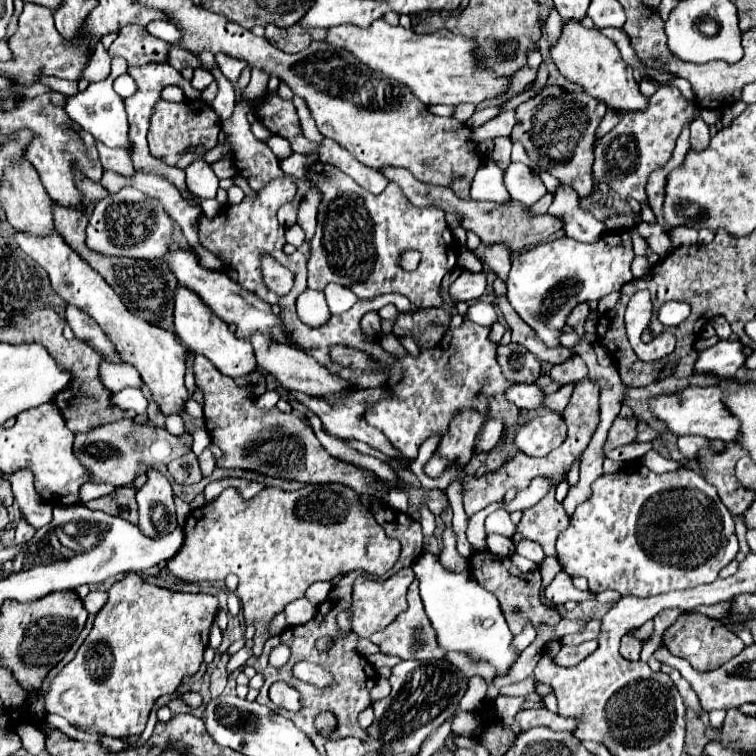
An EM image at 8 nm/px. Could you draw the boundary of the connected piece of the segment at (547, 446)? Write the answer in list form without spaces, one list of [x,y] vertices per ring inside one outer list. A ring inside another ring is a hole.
[[[546,414],[524,422],[516,432],[516,446],[528,456],[546,456],[566,438],[566,422],[560,414]]]

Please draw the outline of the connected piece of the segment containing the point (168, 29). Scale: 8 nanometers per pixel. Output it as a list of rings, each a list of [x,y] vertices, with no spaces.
[[[154,20],[146,26],[146,30],[149,34],[162,38],[162,40],[166,40],[170,44],[176,44],[178,38],[180,38],[180,32],[176,30],[176,26],[172,26],[166,20]]]

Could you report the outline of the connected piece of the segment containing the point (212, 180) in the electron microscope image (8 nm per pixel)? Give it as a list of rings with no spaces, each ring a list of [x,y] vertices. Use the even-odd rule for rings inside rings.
[[[196,158],[186,168],[186,184],[188,184],[188,190],[198,198],[216,198],[218,176],[214,174],[212,166],[202,158]]]

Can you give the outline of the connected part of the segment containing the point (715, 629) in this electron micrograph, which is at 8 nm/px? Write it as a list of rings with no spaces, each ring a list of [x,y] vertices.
[[[682,612],[668,632],[662,640],[664,646],[672,654],[688,660],[696,670],[714,670],[744,650],[744,642],[734,632],[728,632],[728,628],[724,628],[718,620],[712,620],[700,612]]]

